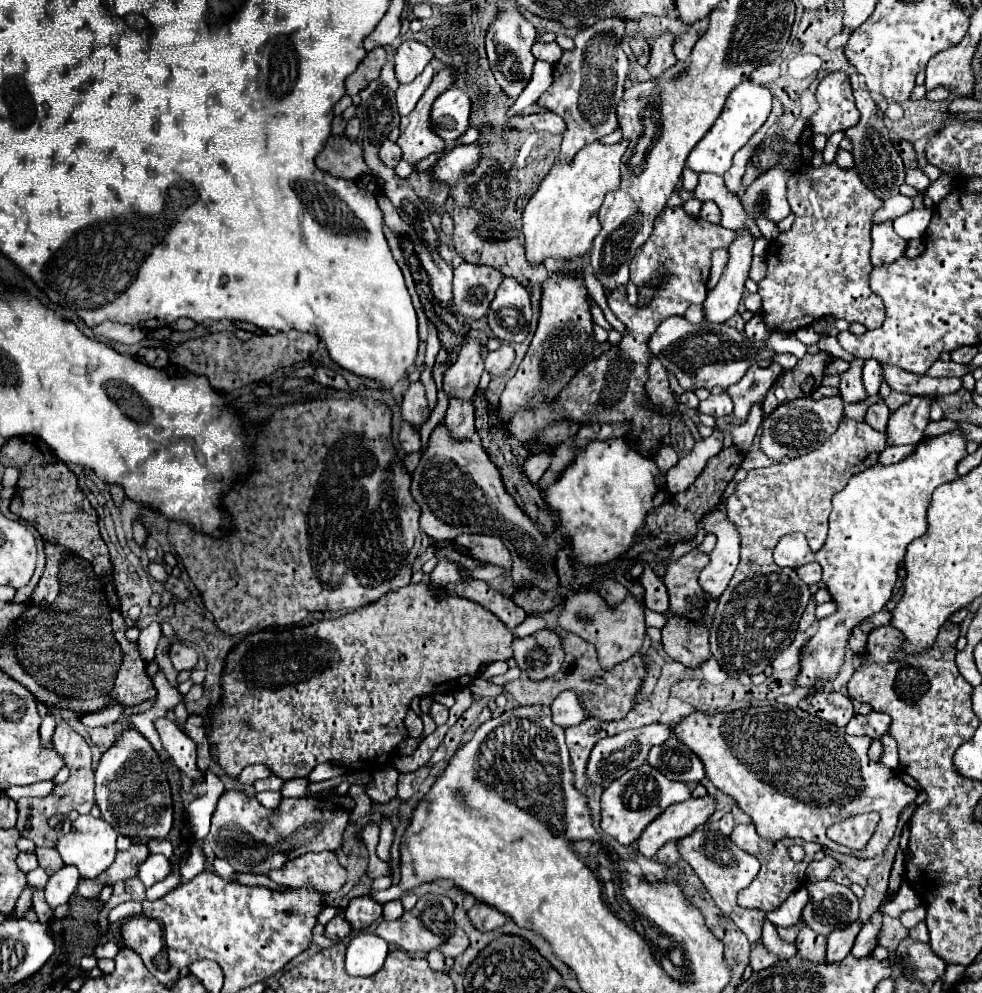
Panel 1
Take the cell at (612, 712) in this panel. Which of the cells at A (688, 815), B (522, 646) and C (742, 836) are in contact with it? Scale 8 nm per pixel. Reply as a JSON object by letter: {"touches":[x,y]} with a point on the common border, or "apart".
{"A":"apart","B":{"touches":[559,668]},"C":"apart"}

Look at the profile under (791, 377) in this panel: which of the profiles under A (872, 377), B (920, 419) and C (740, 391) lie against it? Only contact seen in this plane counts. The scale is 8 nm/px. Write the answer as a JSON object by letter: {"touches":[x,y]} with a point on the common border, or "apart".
{"A":"apart","B":"apart","C":{"touches":[776,379]}}

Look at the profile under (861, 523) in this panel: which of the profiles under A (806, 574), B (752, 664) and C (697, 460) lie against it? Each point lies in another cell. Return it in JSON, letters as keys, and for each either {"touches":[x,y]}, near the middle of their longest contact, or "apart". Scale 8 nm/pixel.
{"A":{"touches":[821,568]},"B":{"touches":[834,495]},"C":"apart"}

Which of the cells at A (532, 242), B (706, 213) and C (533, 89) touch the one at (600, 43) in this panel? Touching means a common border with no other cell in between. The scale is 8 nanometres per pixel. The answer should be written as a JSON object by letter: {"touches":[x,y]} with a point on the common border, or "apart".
{"A":{"touches":[577,152]},"B":"apart","C":{"touches":[549,86]}}

